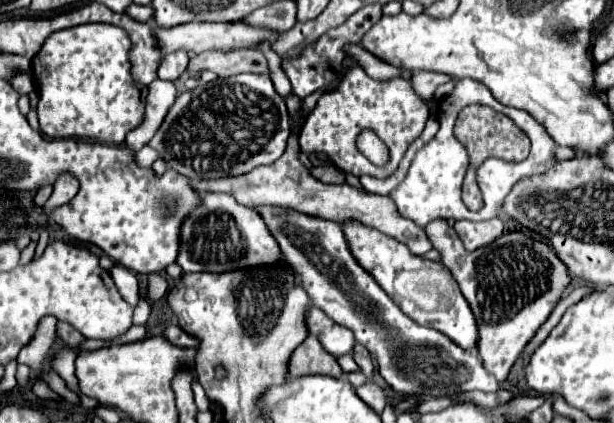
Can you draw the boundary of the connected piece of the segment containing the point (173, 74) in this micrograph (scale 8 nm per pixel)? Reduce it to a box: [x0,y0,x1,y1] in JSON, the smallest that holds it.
[157,51,189,81]

